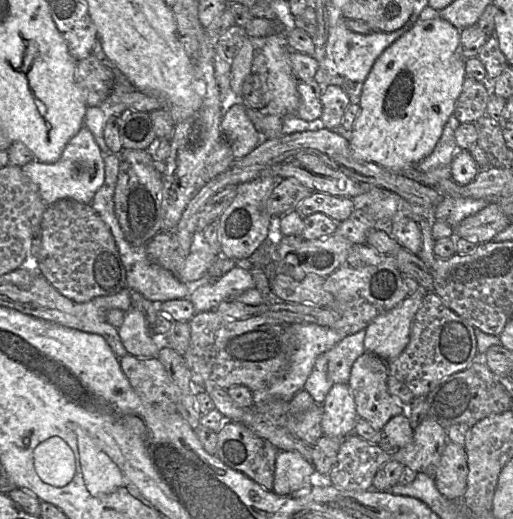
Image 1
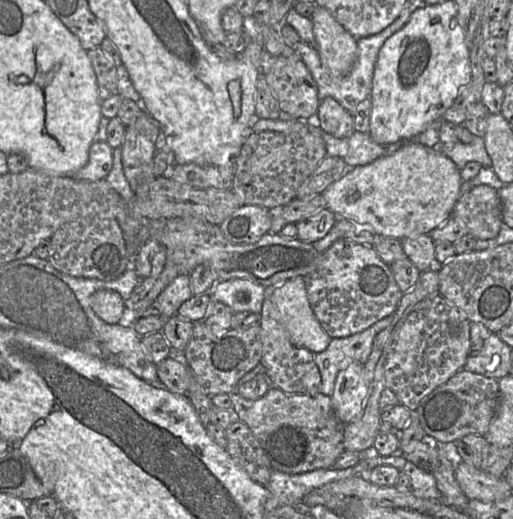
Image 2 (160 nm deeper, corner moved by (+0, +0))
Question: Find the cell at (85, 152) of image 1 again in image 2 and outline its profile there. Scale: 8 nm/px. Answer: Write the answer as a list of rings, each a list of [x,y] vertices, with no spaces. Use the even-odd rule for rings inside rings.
[[[94,141],[89,148],[87,164],[71,176],[76,180],[105,179],[112,169],[113,148],[107,142]]]

